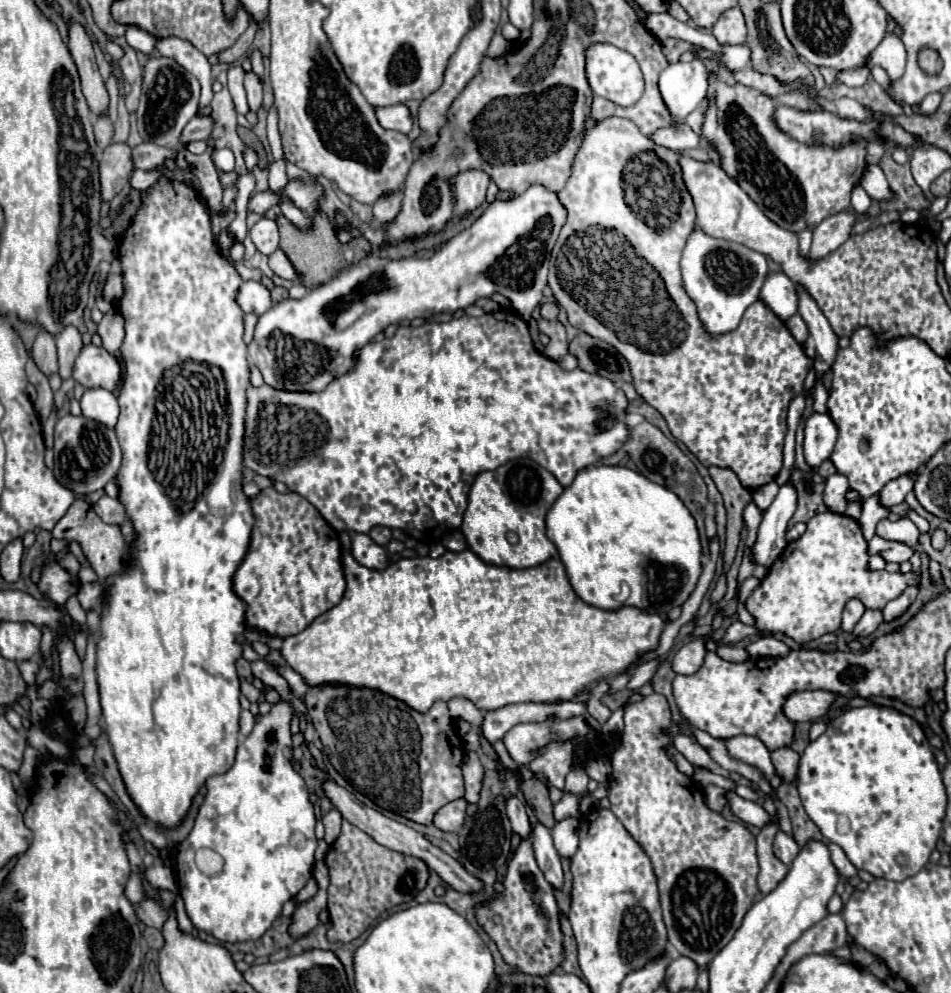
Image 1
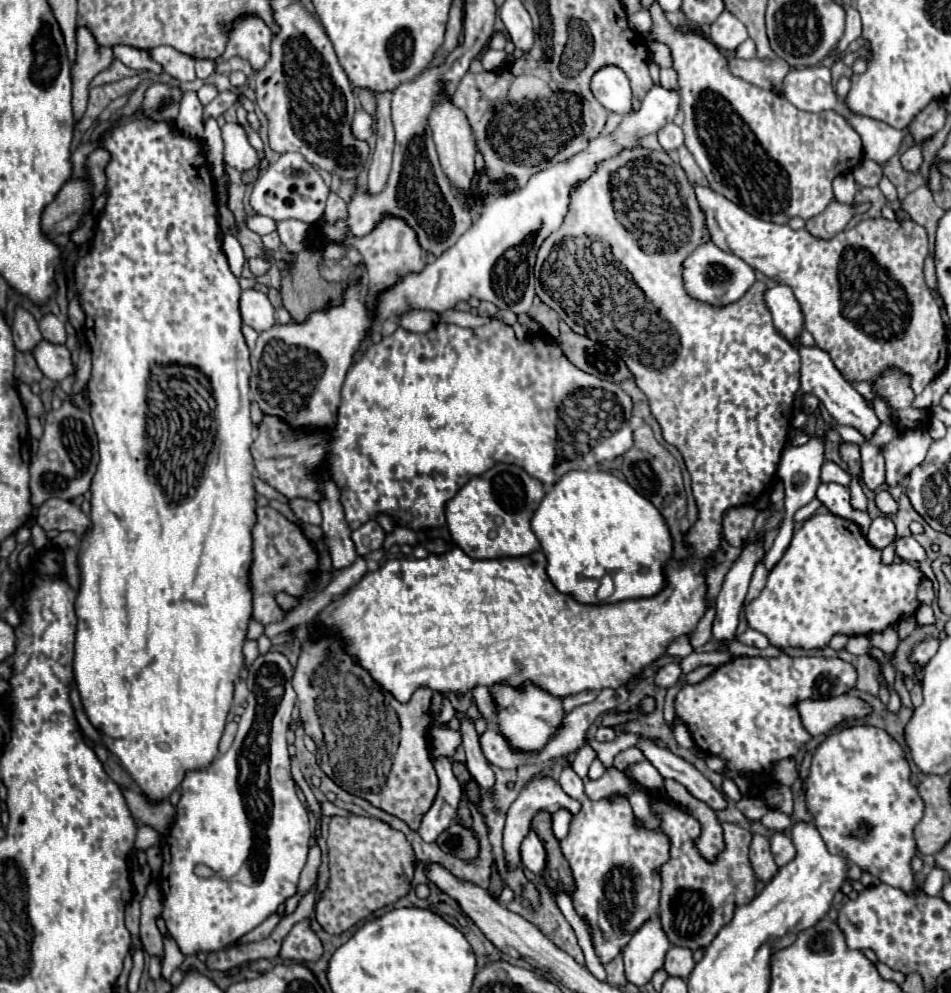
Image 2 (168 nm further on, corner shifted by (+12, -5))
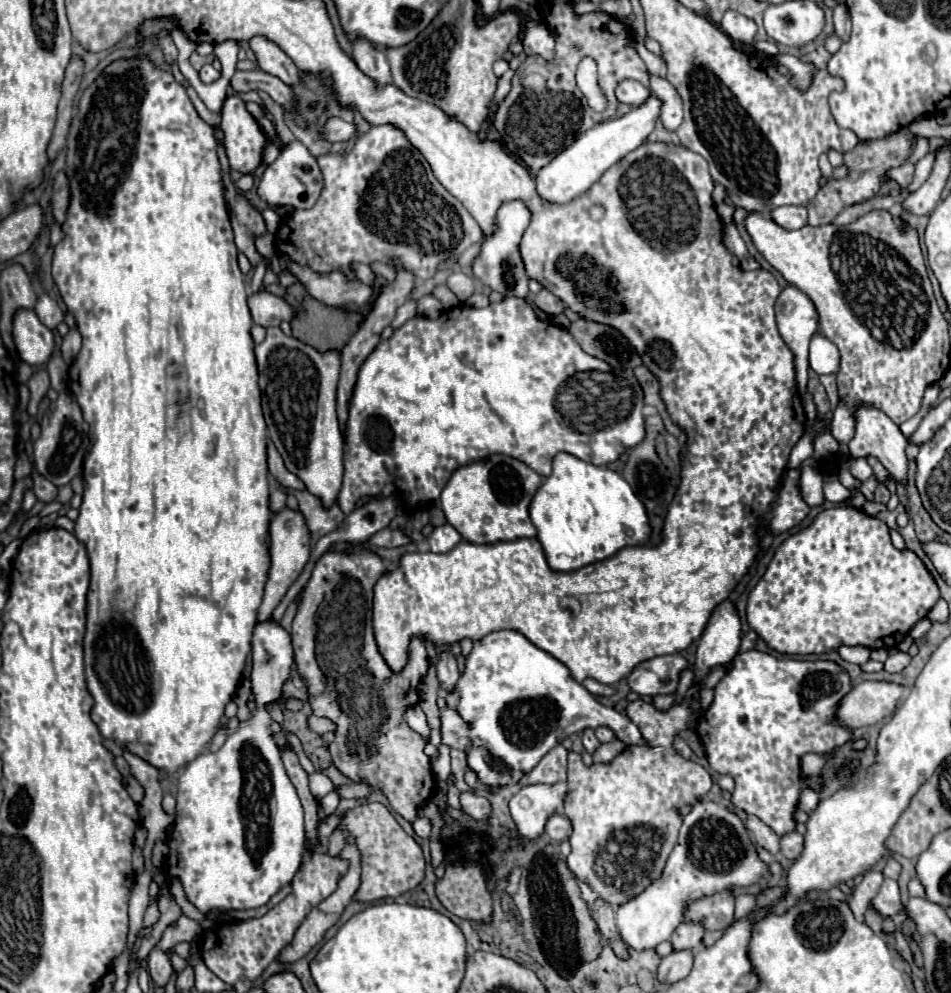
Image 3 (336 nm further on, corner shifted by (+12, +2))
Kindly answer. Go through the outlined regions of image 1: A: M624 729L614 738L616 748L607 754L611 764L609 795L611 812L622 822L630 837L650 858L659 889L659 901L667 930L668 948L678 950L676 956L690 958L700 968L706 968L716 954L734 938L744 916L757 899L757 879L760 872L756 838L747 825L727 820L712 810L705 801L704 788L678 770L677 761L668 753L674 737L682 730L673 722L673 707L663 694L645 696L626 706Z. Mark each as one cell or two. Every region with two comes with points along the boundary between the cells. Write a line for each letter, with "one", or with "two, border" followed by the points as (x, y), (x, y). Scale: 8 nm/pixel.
A: one

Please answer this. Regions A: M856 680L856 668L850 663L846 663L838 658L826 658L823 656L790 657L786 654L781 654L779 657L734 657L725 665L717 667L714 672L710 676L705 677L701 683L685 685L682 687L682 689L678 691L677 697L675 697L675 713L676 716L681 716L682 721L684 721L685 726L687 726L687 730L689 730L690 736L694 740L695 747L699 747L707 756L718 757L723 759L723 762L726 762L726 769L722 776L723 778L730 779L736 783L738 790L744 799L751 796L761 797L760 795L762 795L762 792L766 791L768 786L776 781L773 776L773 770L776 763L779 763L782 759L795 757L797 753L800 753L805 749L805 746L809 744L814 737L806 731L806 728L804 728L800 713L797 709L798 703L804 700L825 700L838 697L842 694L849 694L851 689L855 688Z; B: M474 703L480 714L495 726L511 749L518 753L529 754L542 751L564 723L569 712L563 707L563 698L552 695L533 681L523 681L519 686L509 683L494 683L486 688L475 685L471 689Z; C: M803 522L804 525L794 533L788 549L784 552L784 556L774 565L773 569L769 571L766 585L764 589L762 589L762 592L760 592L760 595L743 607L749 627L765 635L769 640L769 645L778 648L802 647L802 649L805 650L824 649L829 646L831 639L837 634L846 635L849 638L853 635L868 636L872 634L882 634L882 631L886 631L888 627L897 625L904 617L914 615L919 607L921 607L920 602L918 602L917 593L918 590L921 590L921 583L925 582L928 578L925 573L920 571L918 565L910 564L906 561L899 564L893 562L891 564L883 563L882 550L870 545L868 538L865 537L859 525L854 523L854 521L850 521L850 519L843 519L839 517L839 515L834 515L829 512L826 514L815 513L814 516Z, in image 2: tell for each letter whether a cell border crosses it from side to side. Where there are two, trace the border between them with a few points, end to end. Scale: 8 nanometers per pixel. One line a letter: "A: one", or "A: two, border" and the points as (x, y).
A: one
B: two, border (489, 687), (490, 701), (494, 709), (490, 716), (490, 721)
C: one

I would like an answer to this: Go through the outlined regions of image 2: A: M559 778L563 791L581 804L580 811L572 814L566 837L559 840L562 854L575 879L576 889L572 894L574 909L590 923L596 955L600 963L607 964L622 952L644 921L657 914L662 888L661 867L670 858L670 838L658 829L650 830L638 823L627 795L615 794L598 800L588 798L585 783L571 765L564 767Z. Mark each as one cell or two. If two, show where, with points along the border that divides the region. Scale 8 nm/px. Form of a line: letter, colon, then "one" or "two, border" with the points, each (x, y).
A: one

